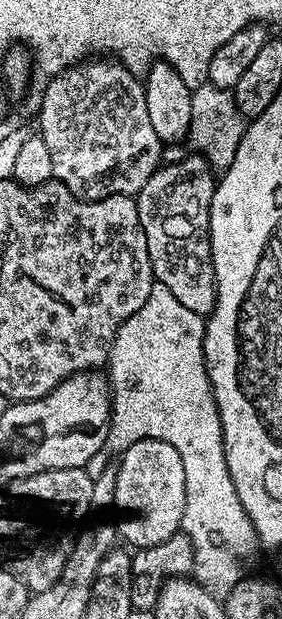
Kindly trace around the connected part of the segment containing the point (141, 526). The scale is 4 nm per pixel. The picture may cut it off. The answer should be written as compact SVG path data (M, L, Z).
M140 440L120 453L115 482L116 526L130 549L158 546L179 532L185 505L183 458L167 442Z

